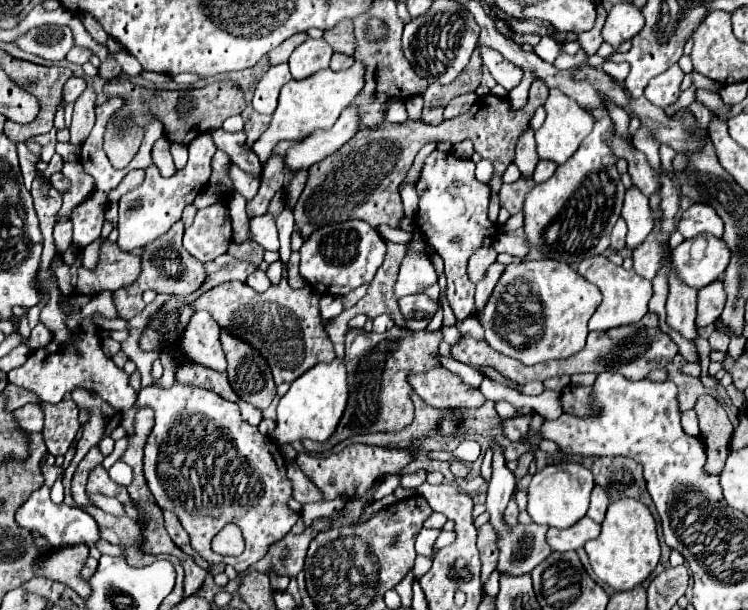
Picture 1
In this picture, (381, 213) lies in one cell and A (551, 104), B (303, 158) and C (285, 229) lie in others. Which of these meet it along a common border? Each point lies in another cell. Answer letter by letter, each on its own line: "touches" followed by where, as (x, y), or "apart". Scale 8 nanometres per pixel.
A: touches (547, 97)
B: touches (334, 152)
C: touches (294, 218)

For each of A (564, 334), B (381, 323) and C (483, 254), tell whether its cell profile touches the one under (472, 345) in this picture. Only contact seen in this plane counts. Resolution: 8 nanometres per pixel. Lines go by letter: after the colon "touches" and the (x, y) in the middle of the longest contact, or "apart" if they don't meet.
A: touches (536, 363)
B: apart
C: apart

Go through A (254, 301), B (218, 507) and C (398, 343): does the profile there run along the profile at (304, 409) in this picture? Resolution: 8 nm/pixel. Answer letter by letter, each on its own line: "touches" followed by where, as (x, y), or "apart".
A: touches (310, 367)
B: touches (274, 440)
C: touches (347, 386)

